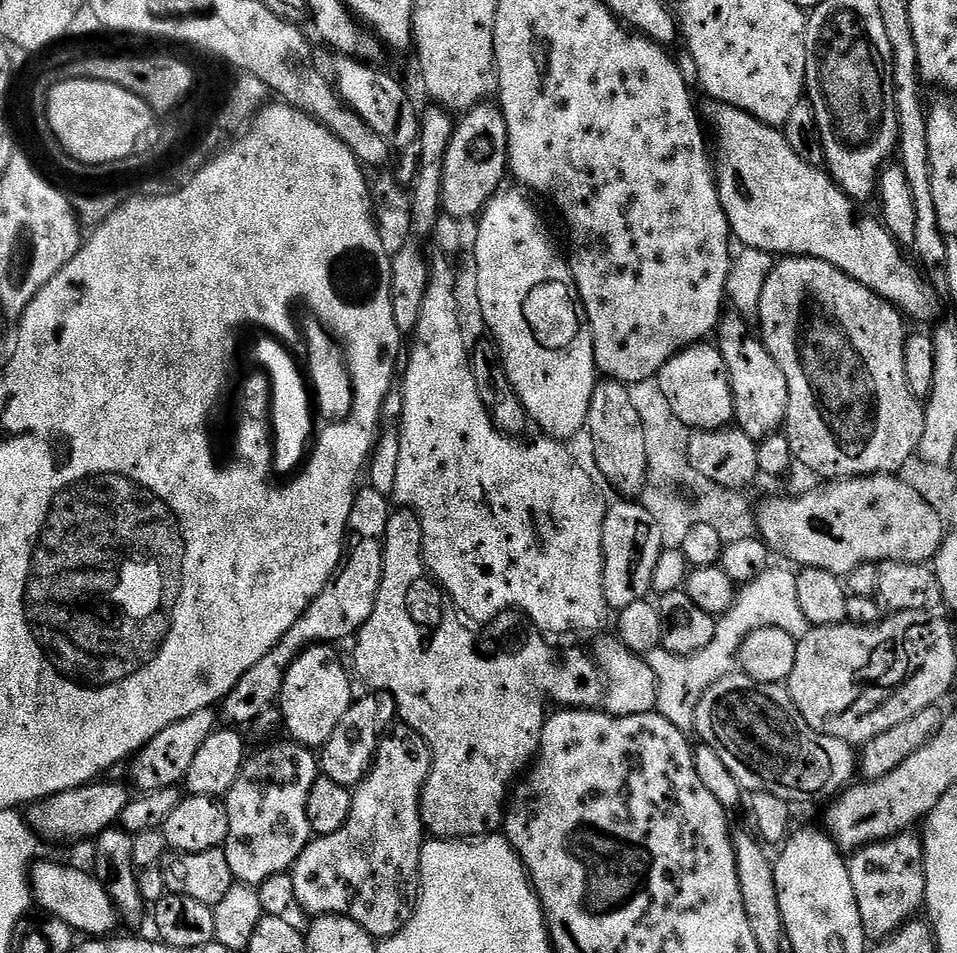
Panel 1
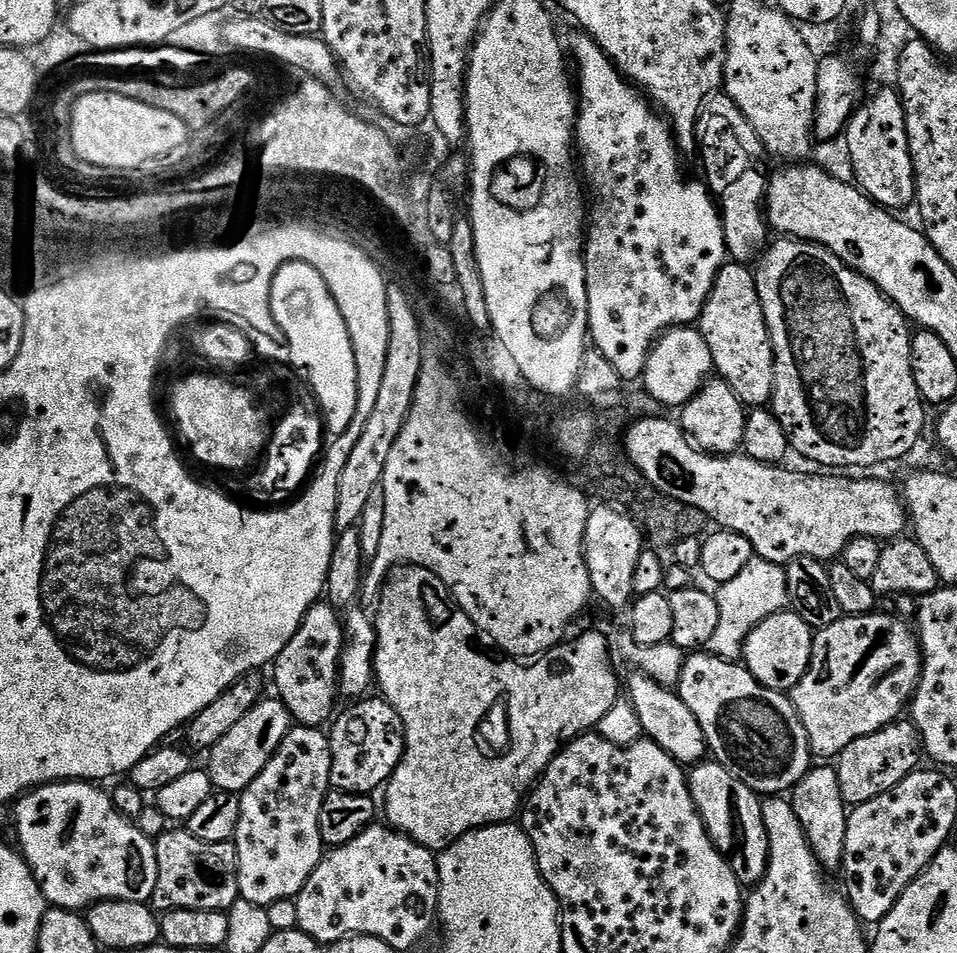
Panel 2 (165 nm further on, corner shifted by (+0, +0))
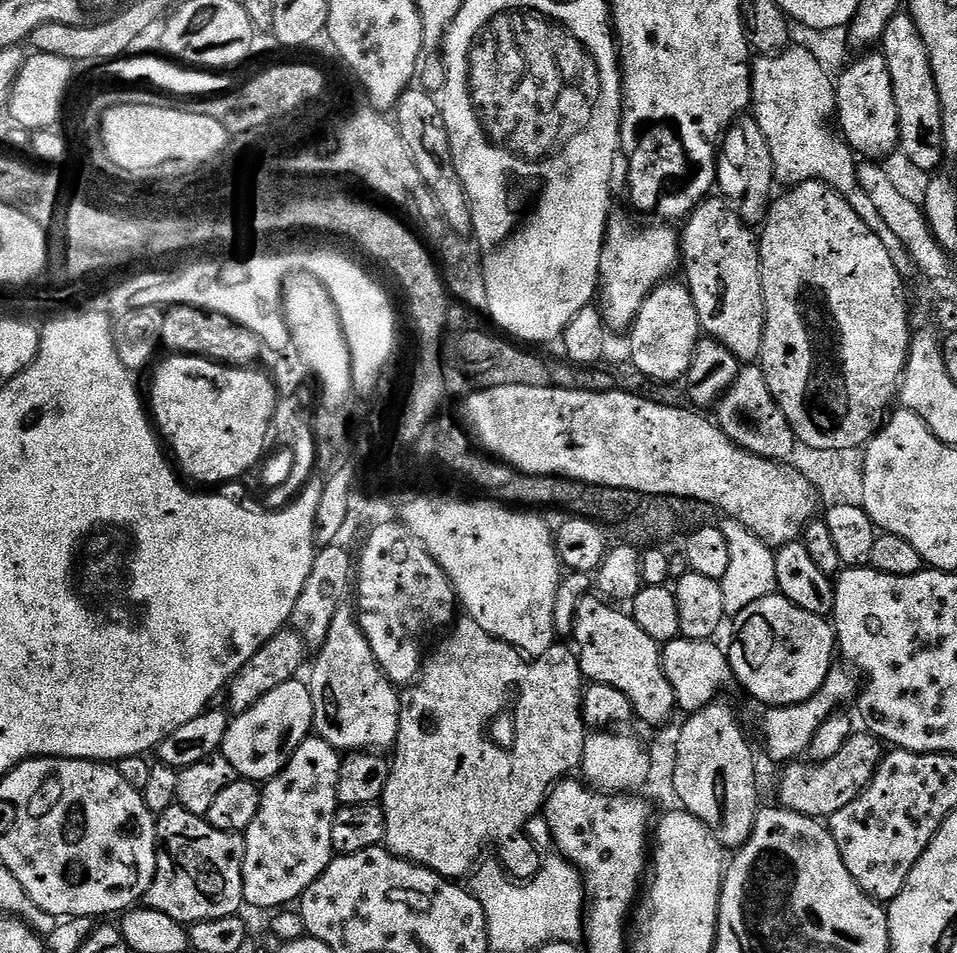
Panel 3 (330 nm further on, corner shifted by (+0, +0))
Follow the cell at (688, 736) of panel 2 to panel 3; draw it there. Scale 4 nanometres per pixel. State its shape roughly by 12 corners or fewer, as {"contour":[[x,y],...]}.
{"contour":[[576,608],[585,681],[648,724],[677,715],[661,645],[627,611]]}

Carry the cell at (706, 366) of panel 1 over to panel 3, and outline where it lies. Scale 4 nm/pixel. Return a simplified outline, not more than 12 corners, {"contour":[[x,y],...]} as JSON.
{"contour":[[665,282],[630,329],[631,367],[687,377],[702,338],[692,293]]}

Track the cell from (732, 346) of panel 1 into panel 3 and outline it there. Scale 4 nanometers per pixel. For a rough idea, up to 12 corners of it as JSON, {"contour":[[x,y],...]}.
{"contour":[[727,199],[682,228],[701,329],[740,361],[764,337],[758,236]]}

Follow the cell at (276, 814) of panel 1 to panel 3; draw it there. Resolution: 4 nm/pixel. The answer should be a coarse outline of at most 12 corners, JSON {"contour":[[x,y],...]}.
{"contour":[[312,734],[243,833],[244,903],[330,866],[341,759]]}

